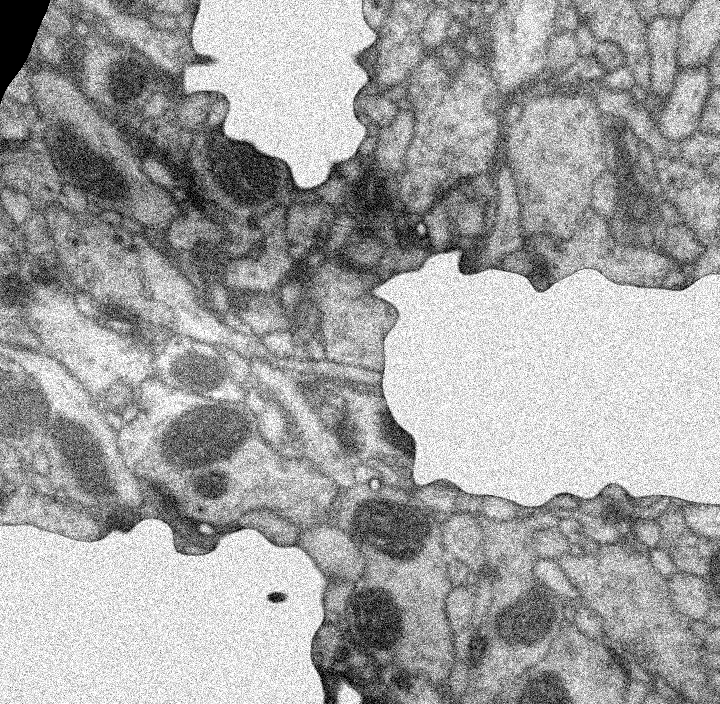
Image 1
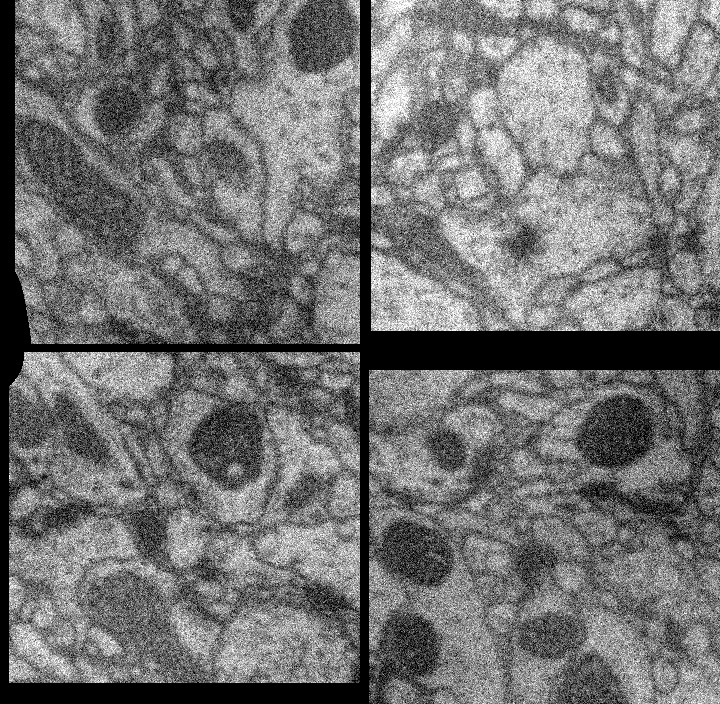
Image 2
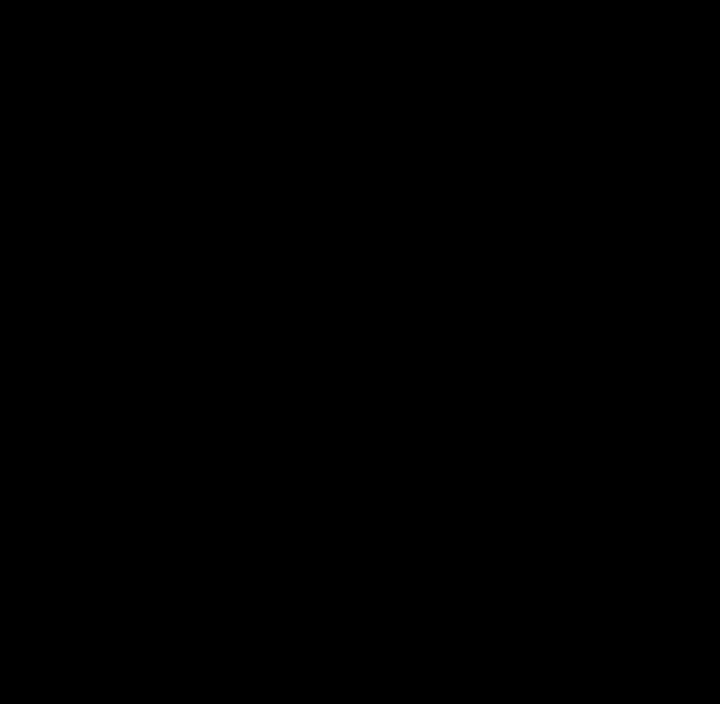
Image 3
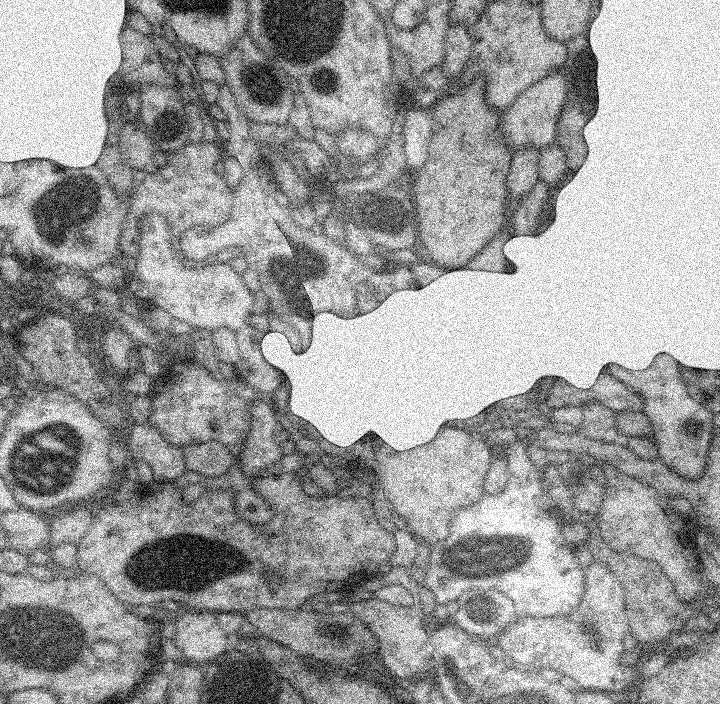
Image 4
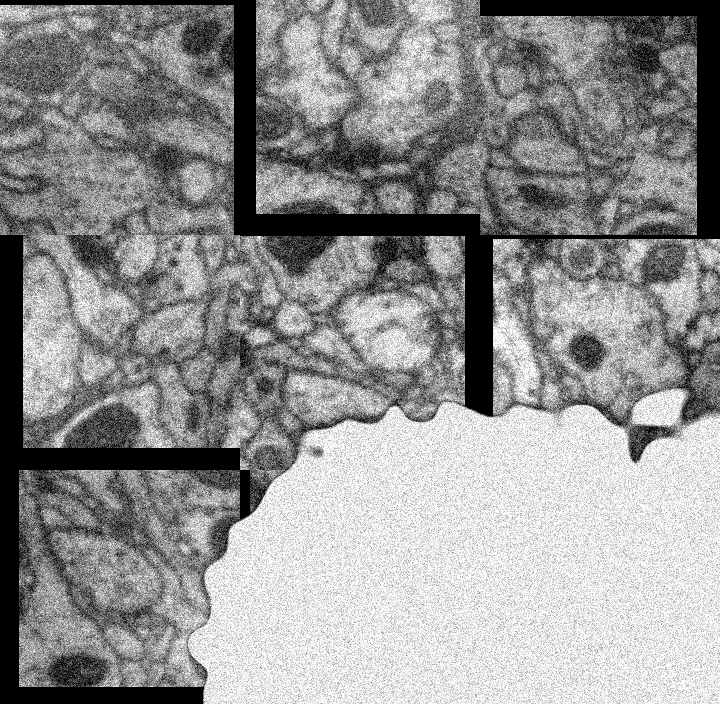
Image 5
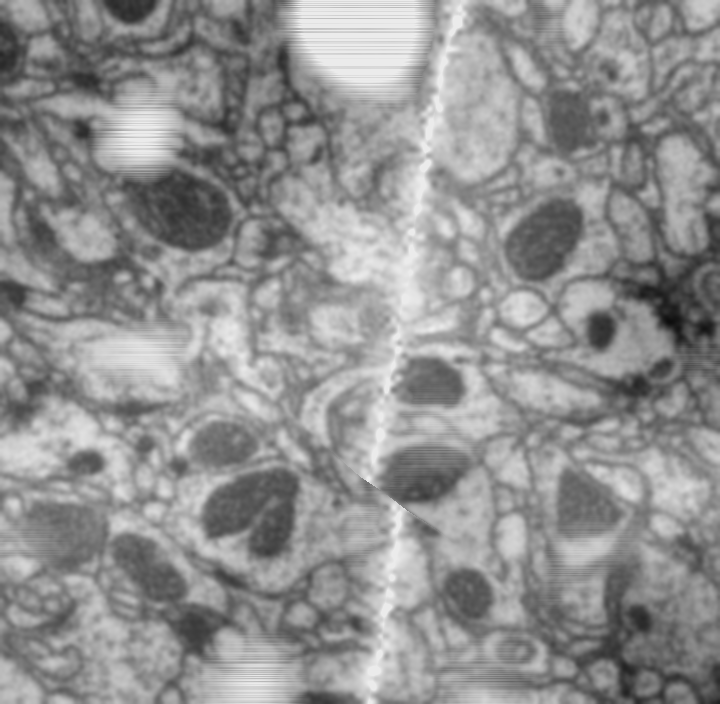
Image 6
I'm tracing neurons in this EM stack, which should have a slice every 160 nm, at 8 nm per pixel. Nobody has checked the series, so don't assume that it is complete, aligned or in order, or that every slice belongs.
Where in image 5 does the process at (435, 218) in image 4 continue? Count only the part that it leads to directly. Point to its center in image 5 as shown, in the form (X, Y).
(33, 345)

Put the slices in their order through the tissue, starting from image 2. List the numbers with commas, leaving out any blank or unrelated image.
2, 1, 6, 5, 4

